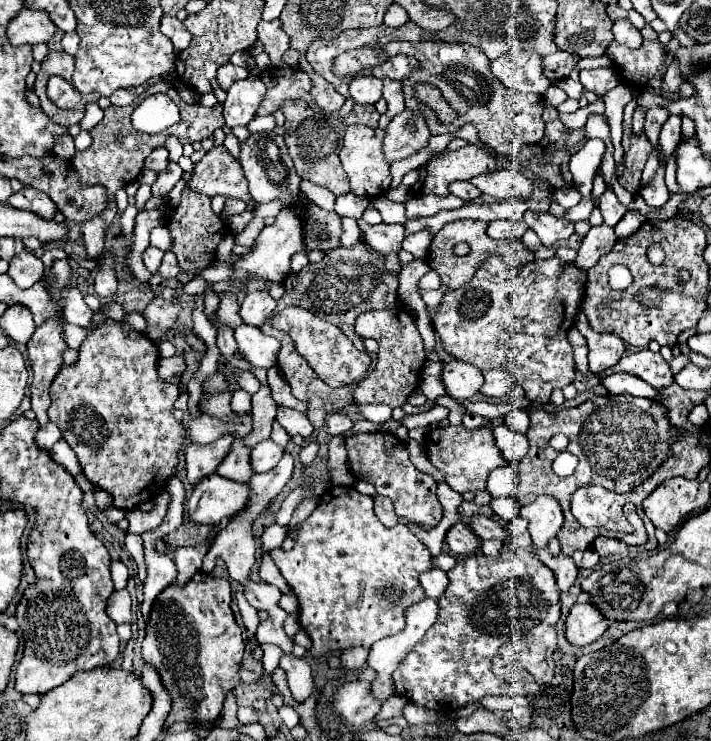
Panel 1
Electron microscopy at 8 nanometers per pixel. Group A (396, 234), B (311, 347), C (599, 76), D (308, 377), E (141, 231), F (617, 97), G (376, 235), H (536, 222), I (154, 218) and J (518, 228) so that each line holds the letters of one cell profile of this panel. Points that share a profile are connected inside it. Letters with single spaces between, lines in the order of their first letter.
A G
B
C
D
E I
F
H
J

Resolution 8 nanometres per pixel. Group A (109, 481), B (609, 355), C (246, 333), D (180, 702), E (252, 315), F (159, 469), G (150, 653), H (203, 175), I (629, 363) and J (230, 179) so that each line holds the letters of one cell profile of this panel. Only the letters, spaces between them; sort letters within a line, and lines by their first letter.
A F
B
C
D G
E
H J
I

